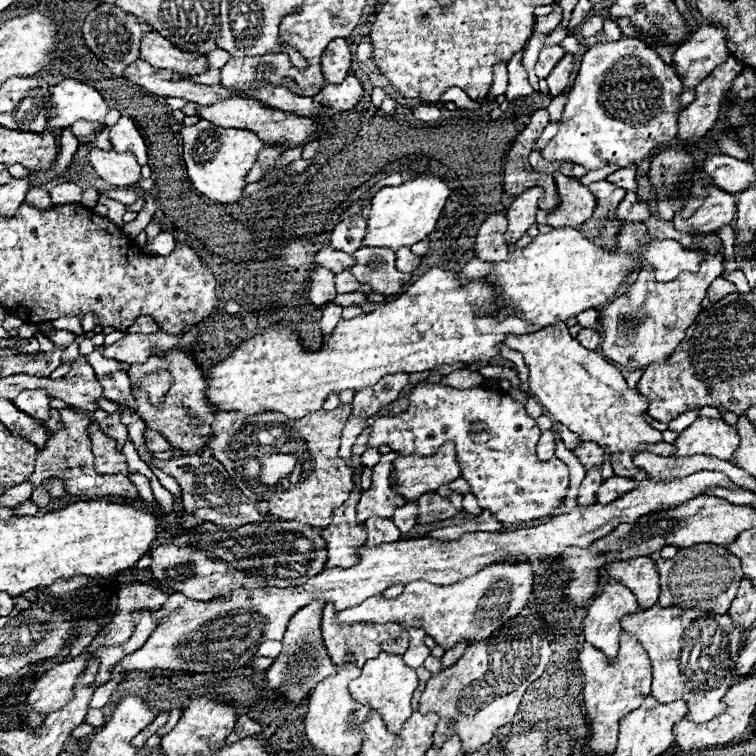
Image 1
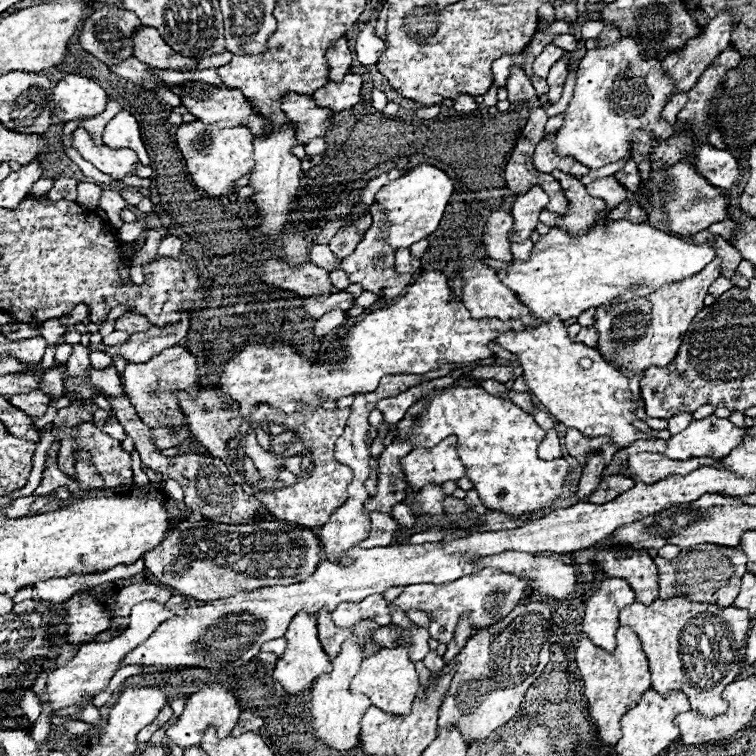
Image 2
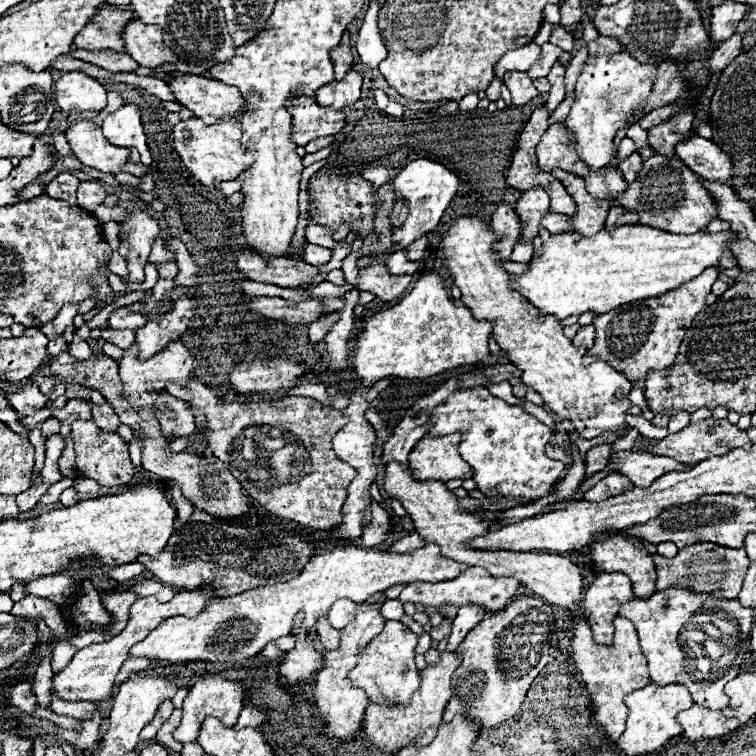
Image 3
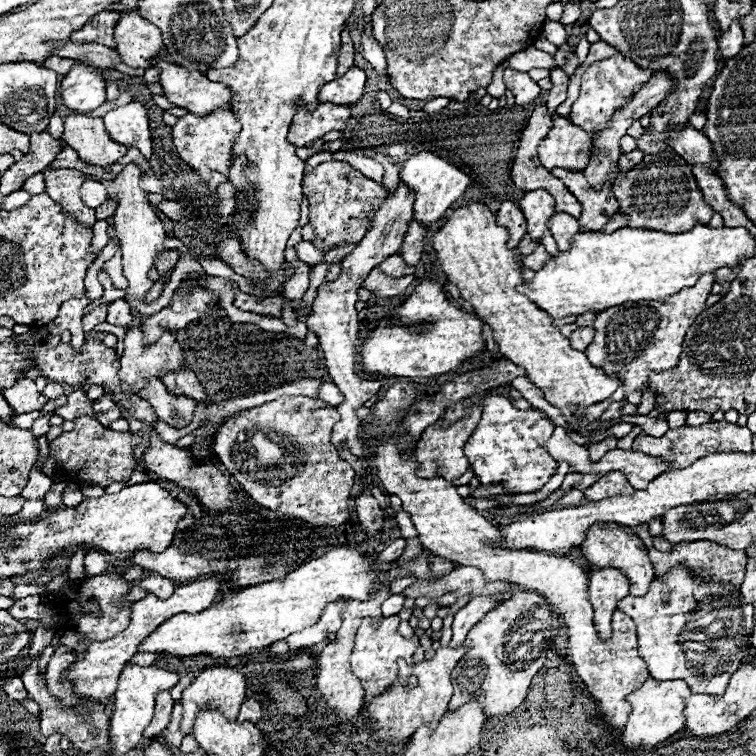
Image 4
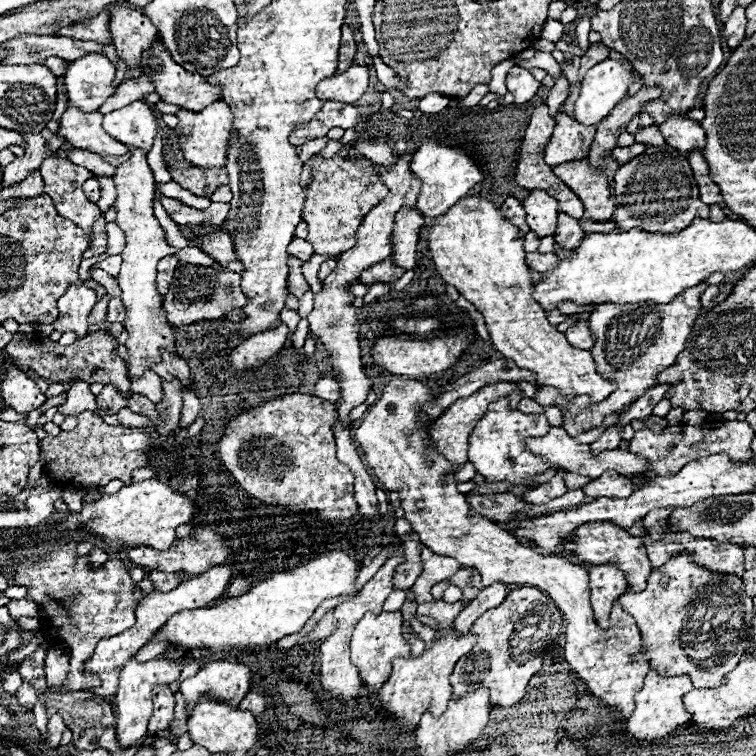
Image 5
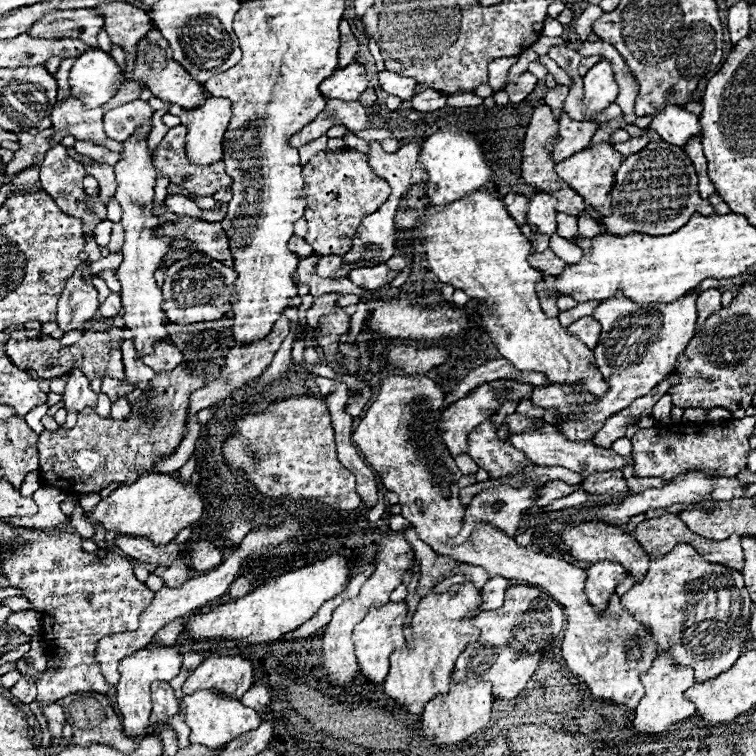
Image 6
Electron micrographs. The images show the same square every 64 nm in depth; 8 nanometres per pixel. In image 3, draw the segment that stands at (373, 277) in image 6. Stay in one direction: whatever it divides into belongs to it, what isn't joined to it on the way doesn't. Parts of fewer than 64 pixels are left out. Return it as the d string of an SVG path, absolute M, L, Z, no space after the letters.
M398 250L398 252L394 252L394 254L388 256L386 268L388 268L394 276L398 276L398 274L414 274L414 272L418 270L418 262L410 262L410 260L406 258L406 252L404 252L404 250Z

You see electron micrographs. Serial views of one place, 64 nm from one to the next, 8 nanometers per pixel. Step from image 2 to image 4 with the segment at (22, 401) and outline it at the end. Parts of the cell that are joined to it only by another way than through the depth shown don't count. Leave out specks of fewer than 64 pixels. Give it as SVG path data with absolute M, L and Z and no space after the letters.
M20 376L14 386L4 388L2 394L4 394L6 402L12 406L12 410L14 410L16 414L26 414L26 412L40 410L40 408L48 402L48 398L42 396L42 394L36 390L34 380L24 378L24 376Z

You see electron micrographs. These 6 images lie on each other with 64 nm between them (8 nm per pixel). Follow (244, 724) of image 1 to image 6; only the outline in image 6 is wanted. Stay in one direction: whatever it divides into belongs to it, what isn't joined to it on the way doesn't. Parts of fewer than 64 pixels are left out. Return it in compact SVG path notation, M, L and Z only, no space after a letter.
M252 684L250 690L246 690L246 692L242 694L240 700L242 700L242 704L246 704L246 706L254 708L256 712L260 712L260 710L264 710L264 706L270 702L270 690L268 690L268 686L264 686L264 684Z

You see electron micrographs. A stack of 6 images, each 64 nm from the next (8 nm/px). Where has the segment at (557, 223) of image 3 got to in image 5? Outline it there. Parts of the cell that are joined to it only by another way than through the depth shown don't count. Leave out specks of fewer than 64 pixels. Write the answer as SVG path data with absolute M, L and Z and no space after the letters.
M558 214L558 228L554 238L564 246L564 248L577 248L582 242L582 228L578 226L578 220L568 216L568 214Z

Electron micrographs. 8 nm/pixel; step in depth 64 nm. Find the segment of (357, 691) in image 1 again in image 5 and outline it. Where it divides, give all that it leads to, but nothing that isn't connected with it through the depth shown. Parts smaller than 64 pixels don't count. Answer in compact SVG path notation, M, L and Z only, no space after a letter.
M400 610L380 612L380 614L366 612L364 618L356 624L350 646L352 646L352 660L358 666L362 680L376 690L382 688L382 684L388 680L392 672L392 660L396 656L406 656L406 658L410 656L410 646L402 636L402 612Z

